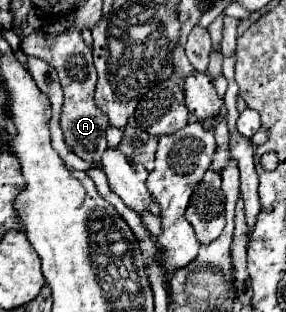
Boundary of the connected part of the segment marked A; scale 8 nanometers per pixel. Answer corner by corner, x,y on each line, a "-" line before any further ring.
70,26
62,34
38,32
38,34
32,34
30,38
24,38
22,52
26,56
34,56
34,58
48,62
48,66
52,66
58,72
60,84
64,90
64,106
62,106
60,126
64,130
66,146
82,160
92,162
92,164
100,164
102,152
108,148
106,130
110,124
108,124
108,116
94,102
96,68
92,62
92,48
82,40
80,32
74,26

